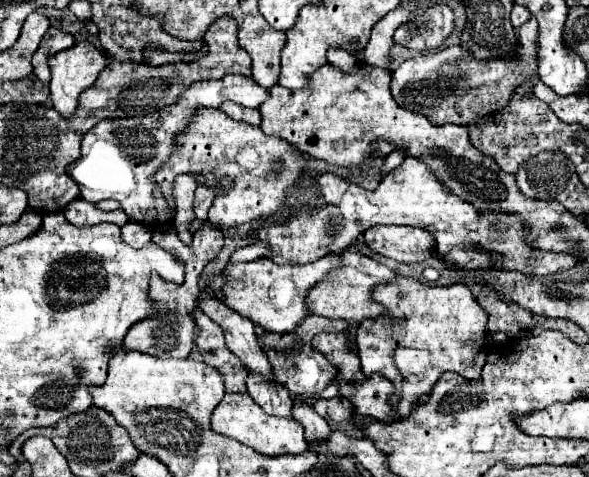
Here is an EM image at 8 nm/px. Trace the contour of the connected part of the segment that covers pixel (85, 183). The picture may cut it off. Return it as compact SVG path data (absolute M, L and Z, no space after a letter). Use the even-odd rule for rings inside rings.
M225 75L219 81L197 81L179 95L173 105L167 105L155 113L143 117L125 119L105 119L97 123L81 141L81 159L67 167L69 177L79 185L79 197L89 203L99 203L103 199L115 199L121 203L123 211L131 221L147 223L159 227L171 223L173 211L169 209L163 193L155 183L151 183L155 171L163 161L169 159L175 149L175 137L189 123L189 117L197 107L221 107L225 101L233 101L243 107L257 109L269 95L247 75Z

